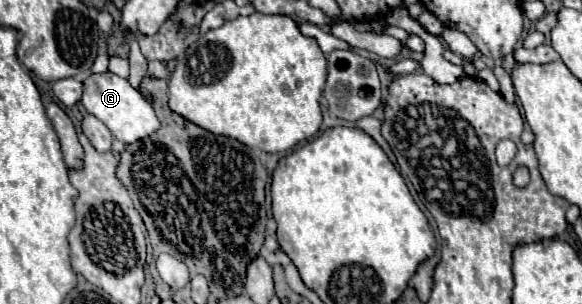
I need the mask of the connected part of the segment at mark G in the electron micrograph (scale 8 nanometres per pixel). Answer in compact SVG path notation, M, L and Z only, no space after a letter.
M107 71L107 73L87 73L83 81L83 107L87 113L95 115L99 121L103 121L109 131L125 145L135 143L137 139L143 139L145 135L151 135L159 127L159 119L153 111L153 107L145 101L145 97L123 77Z

